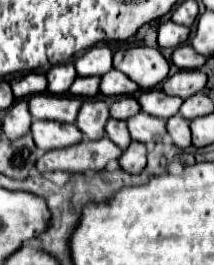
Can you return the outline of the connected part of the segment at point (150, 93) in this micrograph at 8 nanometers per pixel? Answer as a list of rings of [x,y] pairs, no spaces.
[[[145,90],[139,96],[139,104],[141,104],[143,112],[147,112],[155,118],[167,120],[179,112],[179,106],[183,104],[183,100],[175,98],[175,96],[167,96],[161,90]]]

